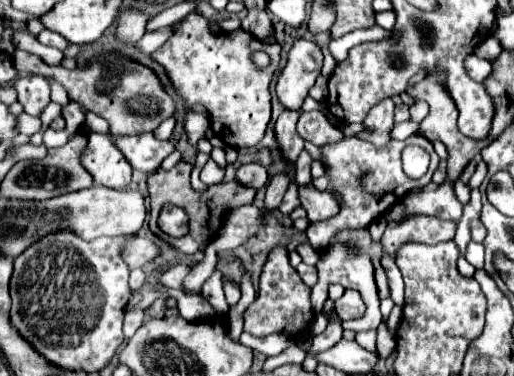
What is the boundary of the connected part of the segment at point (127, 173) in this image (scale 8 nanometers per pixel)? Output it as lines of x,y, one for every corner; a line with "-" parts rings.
88,135
88,145
82,151
82,165
94,177
96,185
122,191
132,181
132,167
122,151
118,151
110,135

